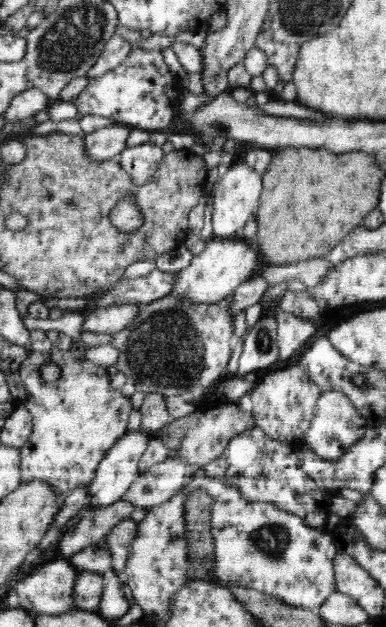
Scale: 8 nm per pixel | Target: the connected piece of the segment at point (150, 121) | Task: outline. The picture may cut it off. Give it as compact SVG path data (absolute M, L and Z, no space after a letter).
M135 48L131 49L129 55L115 69L107 71L101 77L89 78L87 86L79 93L79 97L75 99L74 104L79 117L97 115L131 128L164 131L169 128L172 119L178 112L177 99L181 92L178 77L171 73L161 51Z

